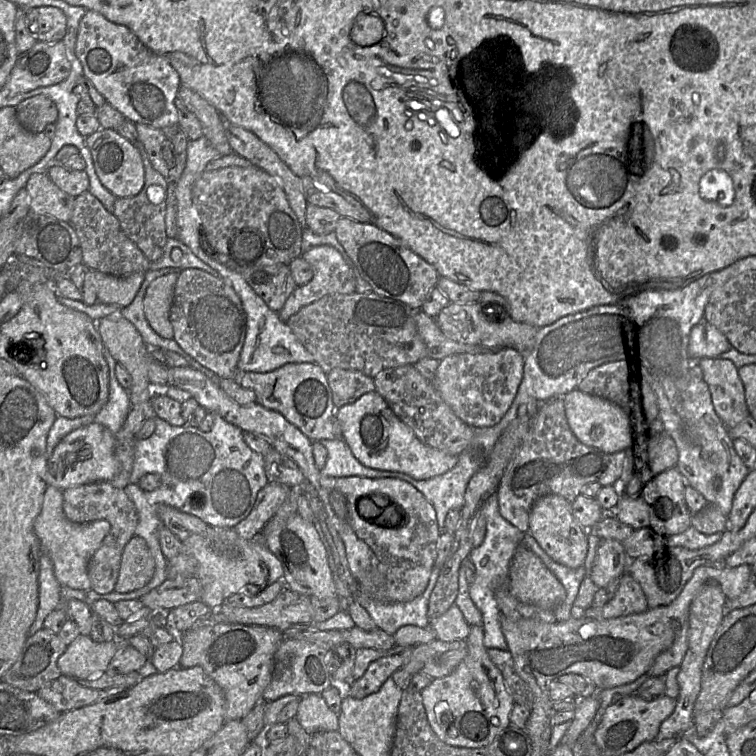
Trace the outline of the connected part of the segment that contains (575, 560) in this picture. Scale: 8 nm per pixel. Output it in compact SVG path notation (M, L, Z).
M545 495L535 501L529 513L527 533L559 564L577 569L586 559L589 532L581 527L573 517L570 502L558 495Z

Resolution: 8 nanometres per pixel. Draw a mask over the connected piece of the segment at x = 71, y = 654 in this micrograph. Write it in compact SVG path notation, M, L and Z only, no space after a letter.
M79 634L59 657L58 667L63 675L77 680L90 679L106 672L113 656L126 645L129 645L129 638L95 642L90 635Z

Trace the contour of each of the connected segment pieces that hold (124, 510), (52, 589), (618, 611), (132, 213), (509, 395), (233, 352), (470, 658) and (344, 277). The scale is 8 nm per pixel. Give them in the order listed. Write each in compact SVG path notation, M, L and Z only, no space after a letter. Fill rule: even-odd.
M109 481L93 482L63 490L63 511L68 520L75 523L88 523L95 520L107 520L110 531L103 539L88 564L91 589L99 594L114 591L118 580L122 553L125 545L135 535L138 513L124 489L114 487Z
M41 554L38 575L38 608L28 635L33 635L44 628L44 621L49 613L61 606L61 589L62 586L54 574L52 560L48 555Z
M625 572L619 578L616 592L609 602L603 607L591 606L579 610L572 607L572 618L612 619L640 613L647 609L647 599L641 585Z
M125 120L117 131L138 148L144 164L145 185L141 192L133 197L117 198L114 204L113 215L118 219L125 235L137 245L150 262L155 262L162 257L168 238L165 215L169 181L152 166L135 123Z
M513 348L493 353L459 353L439 361L434 379L435 389L454 414L472 428L497 424L510 407L523 376L525 355Z
M196 268L179 273L170 310L173 339L218 379L237 379L239 357L246 336L246 314L231 282Z
M470 626L466 643L468 653L458 667L448 676L432 679L420 694L429 725L442 742L455 747L480 748L489 745L510 725L509 716L515 702L484 646L482 626ZM445 712L452 714L450 723L442 721ZM493 717L498 718L498 725L491 723Z
M319 245L302 252L301 257L313 269L313 278L305 285L297 286L286 300L283 308L278 312L281 321L286 322L301 308L331 294L352 294L355 292L355 280L351 270L340 253L330 245Z

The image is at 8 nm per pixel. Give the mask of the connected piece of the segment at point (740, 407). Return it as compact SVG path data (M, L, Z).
M721 357L700 358L698 363L715 411L725 425L731 428L750 415L744 385L735 363Z

